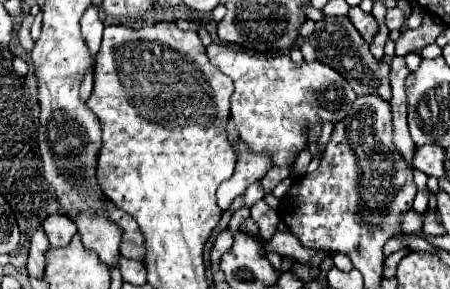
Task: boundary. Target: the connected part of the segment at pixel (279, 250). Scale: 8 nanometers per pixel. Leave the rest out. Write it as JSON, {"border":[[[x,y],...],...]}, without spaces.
{"border":[[[276,232],[272,240],[262,240],[260,236],[254,236],[260,240],[264,252],[276,252],[280,256],[290,256],[290,258],[300,258],[300,262],[314,262],[314,266],[320,266],[322,258],[328,256],[326,252],[318,252],[318,250],[308,250],[304,248],[298,238],[292,232]]]}

